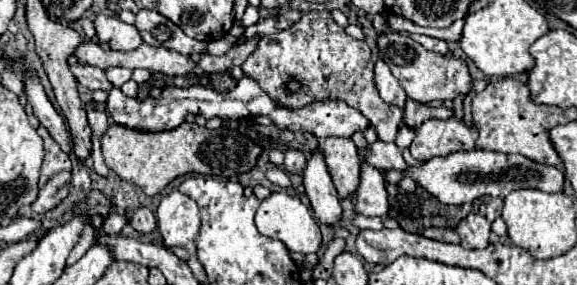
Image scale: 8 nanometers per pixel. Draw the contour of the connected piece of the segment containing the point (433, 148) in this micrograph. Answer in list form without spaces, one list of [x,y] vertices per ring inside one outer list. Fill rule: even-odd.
[[[430,119],[420,129],[416,129],[416,137],[410,145],[410,153],[414,159],[428,161],[430,157],[446,157],[454,151],[472,151],[476,143],[476,129],[468,129],[464,121],[452,119]]]

